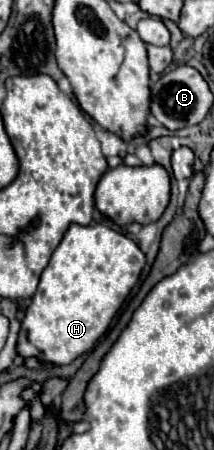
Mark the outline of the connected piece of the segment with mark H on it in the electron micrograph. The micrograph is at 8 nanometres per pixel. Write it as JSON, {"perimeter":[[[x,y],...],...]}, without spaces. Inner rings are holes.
{"perimeter":[[[72,224],[64,234],[60,246],[54,250],[50,264],[42,272],[38,290],[26,308],[22,330],[16,344],[18,354],[22,358],[38,358],[38,362],[42,364],[50,362],[52,366],[64,366],[82,356],[84,352],[90,352],[96,346],[96,342],[109,331],[113,318],[126,302],[132,286],[138,282],[144,262],[146,258],[140,252],[140,248],[120,232],[104,224]]]}

